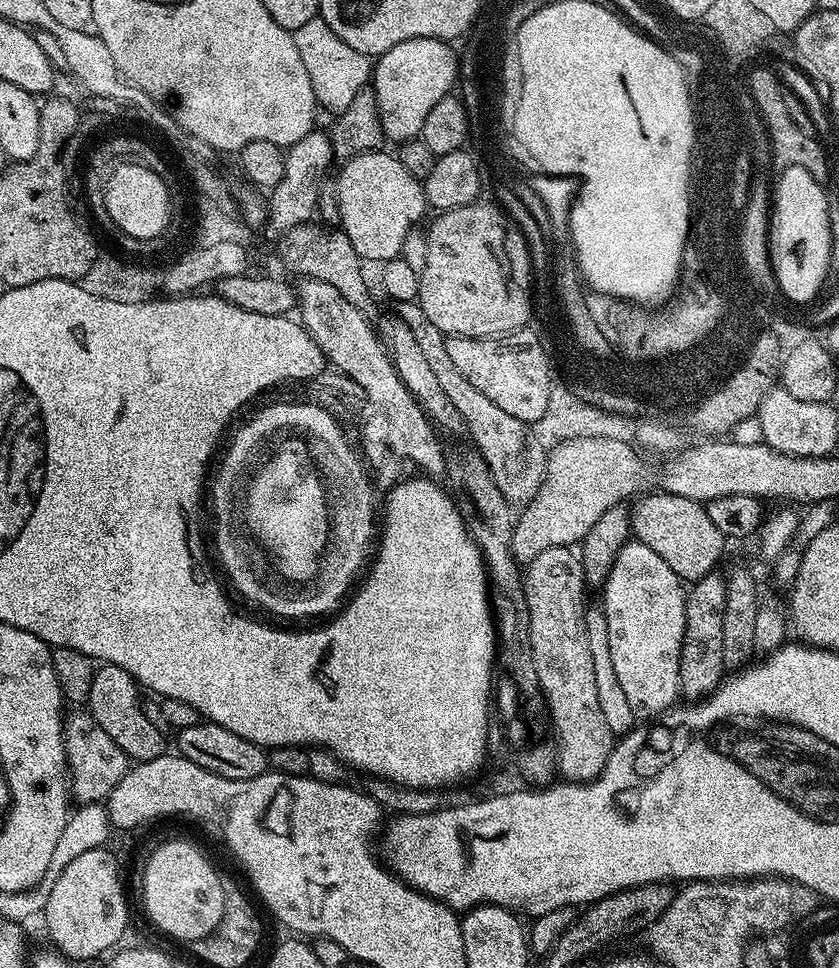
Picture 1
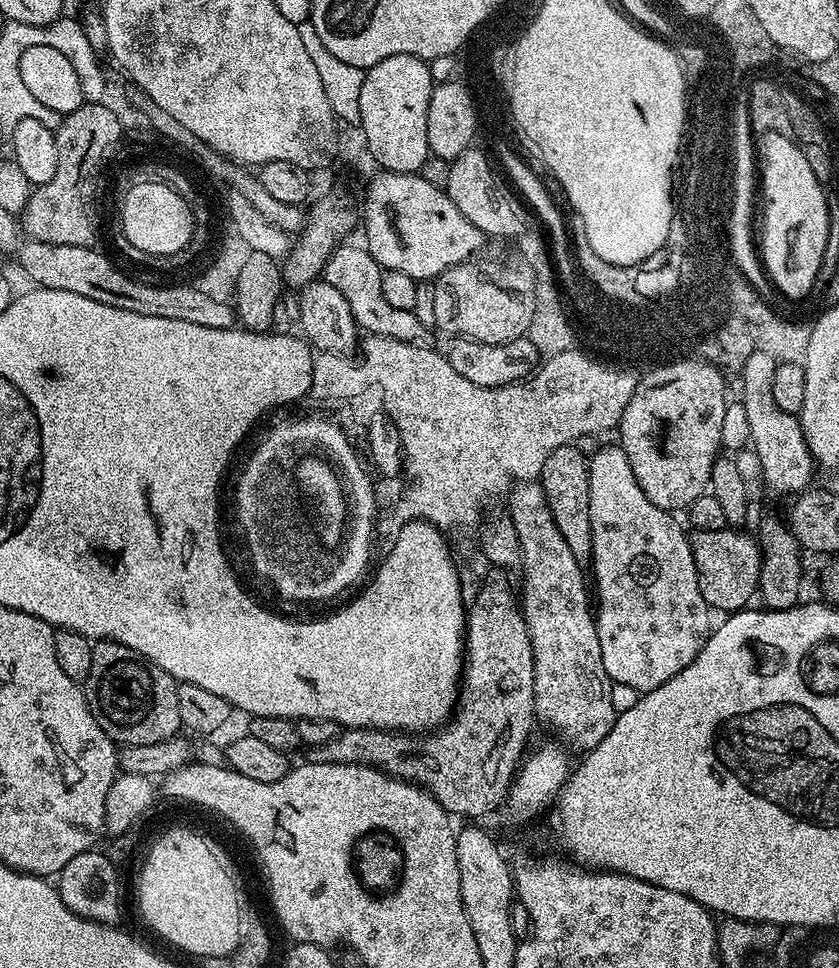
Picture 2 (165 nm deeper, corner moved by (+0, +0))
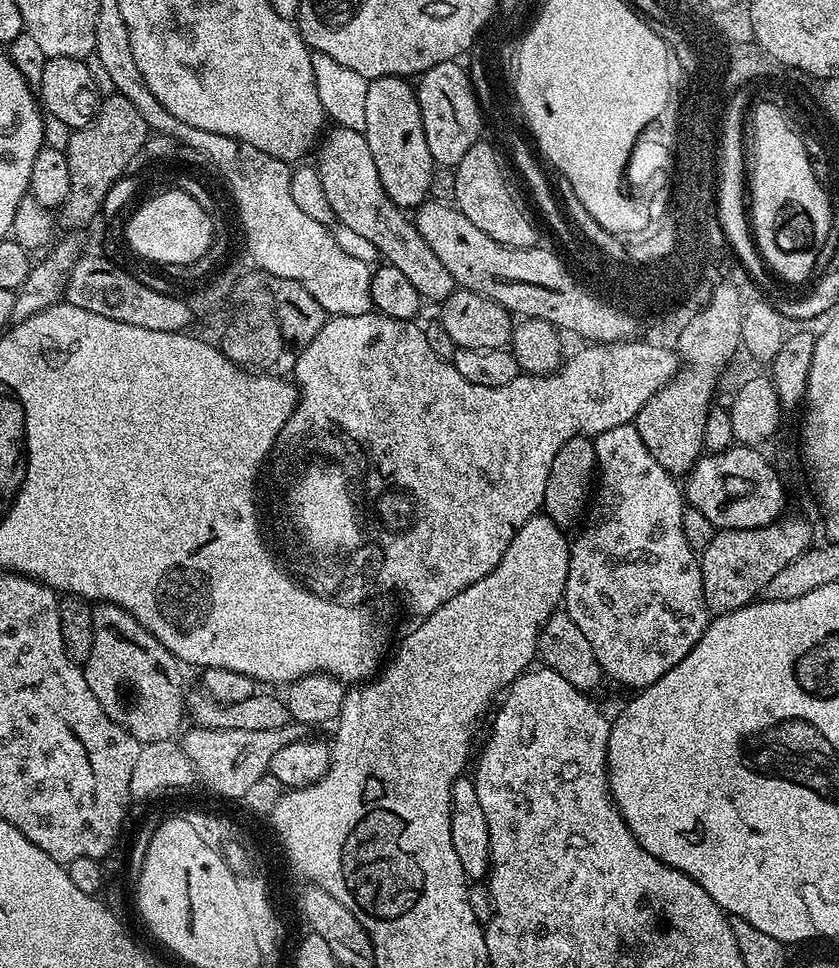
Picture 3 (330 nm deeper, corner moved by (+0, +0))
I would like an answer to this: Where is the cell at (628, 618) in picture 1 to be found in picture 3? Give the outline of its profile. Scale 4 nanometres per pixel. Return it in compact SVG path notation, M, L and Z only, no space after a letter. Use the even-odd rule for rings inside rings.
M635 423L614 426L614 430L595 436L594 443L598 483L586 516L588 525L570 544L562 608L574 618L574 626L582 630L586 642L590 642L594 658L598 658L609 681L617 680L631 690L649 688L690 654L710 619L704 607L700 561L690 542L686 542L686 534L682 534L686 497L677 477L654 462L654 454L646 450Z

